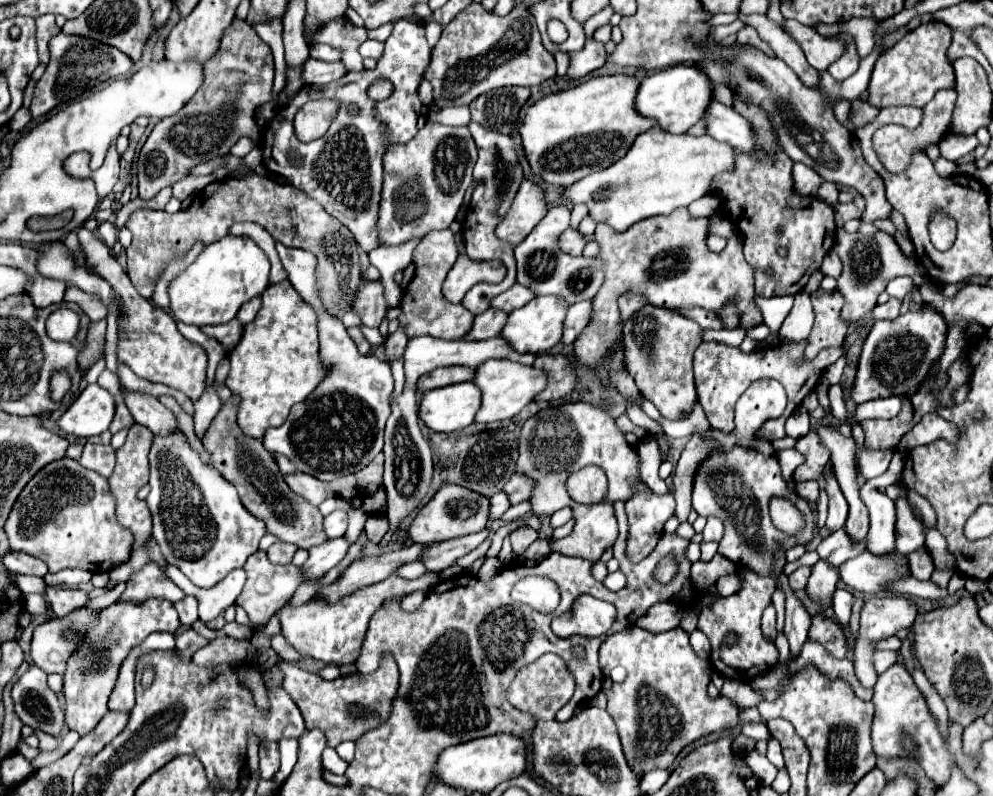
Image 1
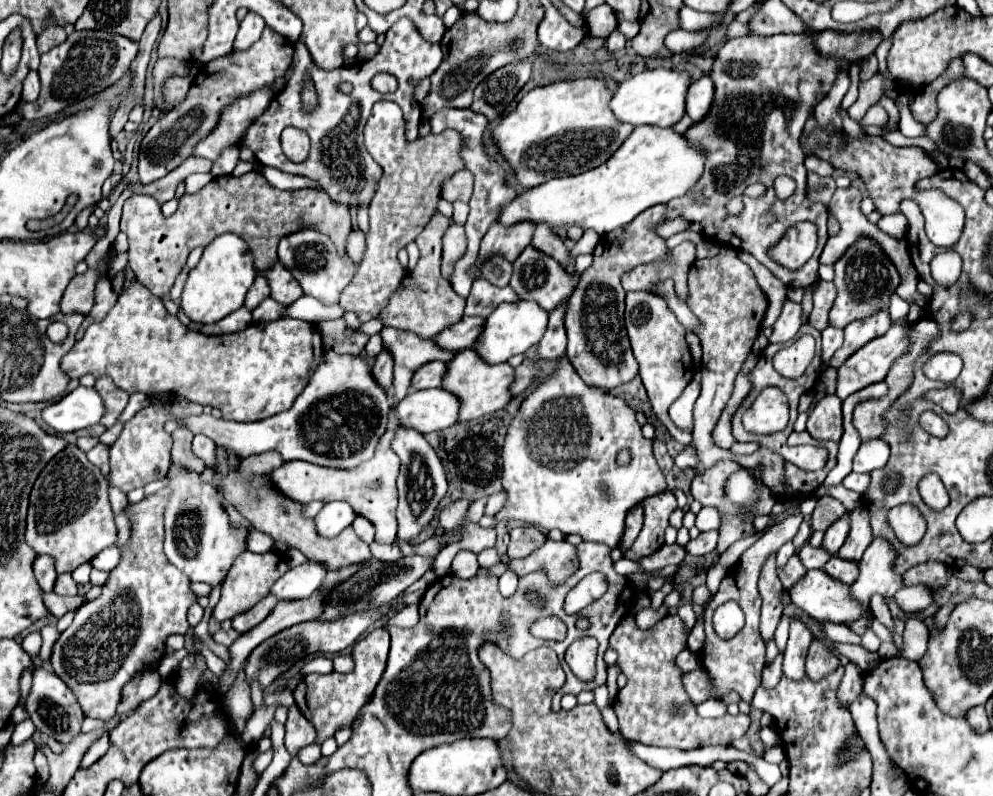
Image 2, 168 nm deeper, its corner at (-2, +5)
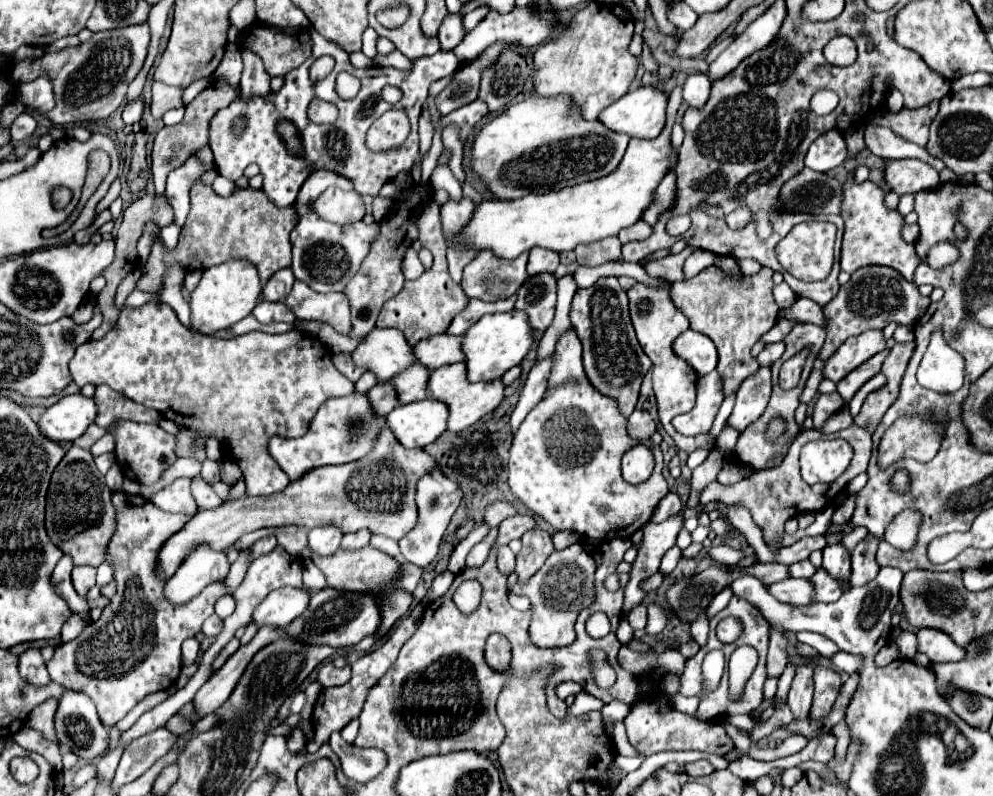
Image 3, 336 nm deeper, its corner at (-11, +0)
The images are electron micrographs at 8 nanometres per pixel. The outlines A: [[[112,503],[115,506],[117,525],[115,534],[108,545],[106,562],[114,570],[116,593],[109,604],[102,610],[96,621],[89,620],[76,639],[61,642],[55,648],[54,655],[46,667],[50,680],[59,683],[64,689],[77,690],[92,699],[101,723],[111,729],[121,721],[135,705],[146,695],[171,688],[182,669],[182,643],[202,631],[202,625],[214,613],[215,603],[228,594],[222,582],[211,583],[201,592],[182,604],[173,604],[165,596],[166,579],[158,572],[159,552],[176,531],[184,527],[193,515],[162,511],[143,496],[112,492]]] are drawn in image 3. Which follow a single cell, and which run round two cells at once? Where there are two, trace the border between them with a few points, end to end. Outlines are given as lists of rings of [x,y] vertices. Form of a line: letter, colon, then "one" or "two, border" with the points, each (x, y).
A: one

